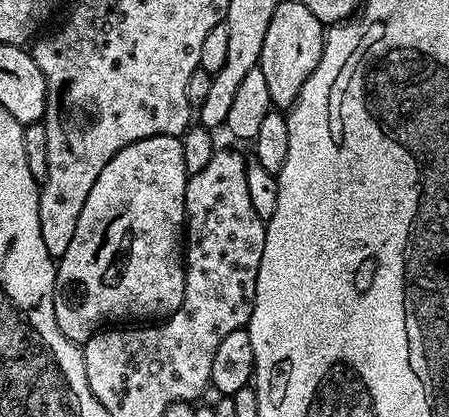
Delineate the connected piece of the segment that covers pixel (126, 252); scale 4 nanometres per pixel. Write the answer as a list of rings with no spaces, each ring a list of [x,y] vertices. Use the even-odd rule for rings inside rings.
[[[150,136],[144,140],[133,142],[121,149],[103,167],[97,182],[93,182],[93,190],[89,190],[89,198],[85,198],[85,206],[81,206],[81,218],[77,218],[77,230],[73,234],[73,242],[69,242],[69,250],[65,250],[65,254],[58,261],[55,269],[55,317],[57,326],[61,326],[61,334],[65,334],[65,338],[69,338],[74,344],[81,346],[104,326],[115,326],[120,322],[162,322],[179,309],[185,294],[185,278],[187,277],[185,248],[180,243],[185,236],[187,177],[183,141],[177,136]]]

